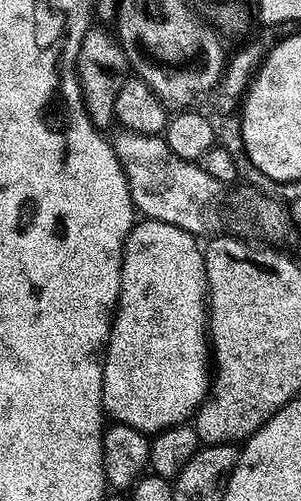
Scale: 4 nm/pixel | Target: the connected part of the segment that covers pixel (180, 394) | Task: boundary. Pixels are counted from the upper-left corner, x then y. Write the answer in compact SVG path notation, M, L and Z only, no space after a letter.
M141 219L124 247L120 303L104 353L105 413L115 423L155 434L185 423L209 392L208 279L201 241L170 222Z

